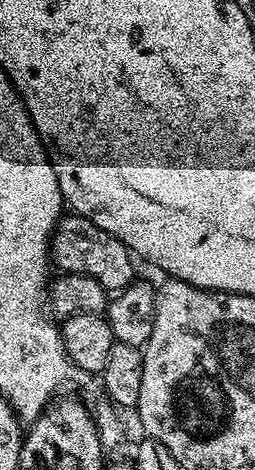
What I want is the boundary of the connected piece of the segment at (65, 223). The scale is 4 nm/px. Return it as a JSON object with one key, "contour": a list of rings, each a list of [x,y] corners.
{"contour":[[[74,214],[64,215],[55,227],[55,233],[51,235],[51,259],[60,273],[72,272],[97,278],[97,282],[101,282],[101,286],[109,294],[128,288],[137,276],[136,257],[120,240],[101,230],[101,226],[93,226],[93,222],[89,222],[84,216]]]}

